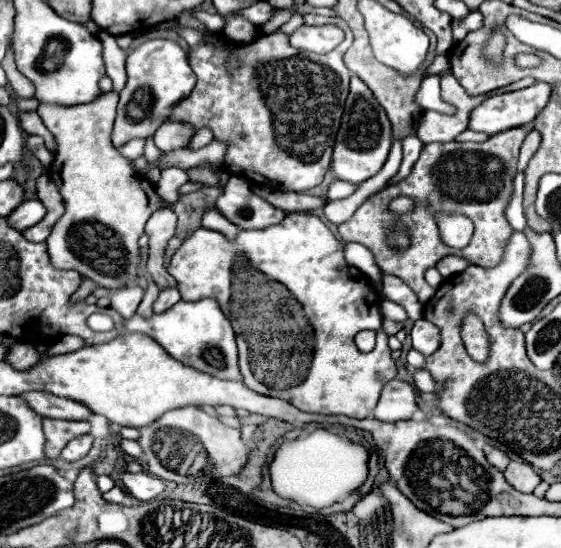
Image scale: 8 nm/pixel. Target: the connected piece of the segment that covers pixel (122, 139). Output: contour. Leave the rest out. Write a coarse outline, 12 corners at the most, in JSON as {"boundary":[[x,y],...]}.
{"boundary":[[152,39],[126,59],[112,143],[150,137],[190,95],[180,43]]}

